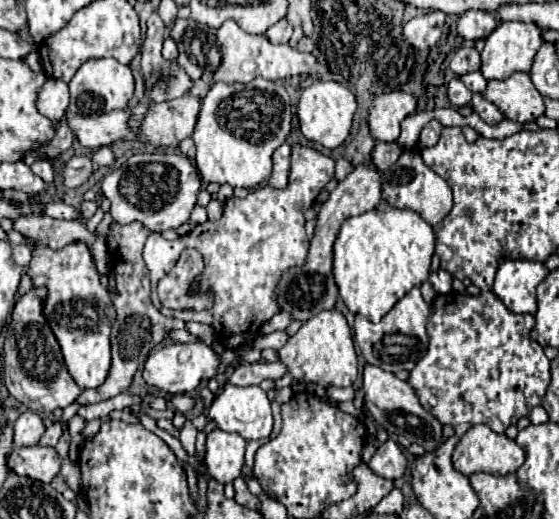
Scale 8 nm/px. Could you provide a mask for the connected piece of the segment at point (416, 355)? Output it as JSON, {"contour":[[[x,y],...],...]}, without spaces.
{"contour":[[[414,287],[390,309],[388,315],[382,317],[380,323],[372,323],[370,319],[356,315],[356,343],[368,363],[378,365],[392,373],[398,373],[402,369],[410,371],[426,355],[426,349],[428,349],[426,321],[428,321],[428,317],[430,317],[430,305],[422,299],[420,289]]]}

